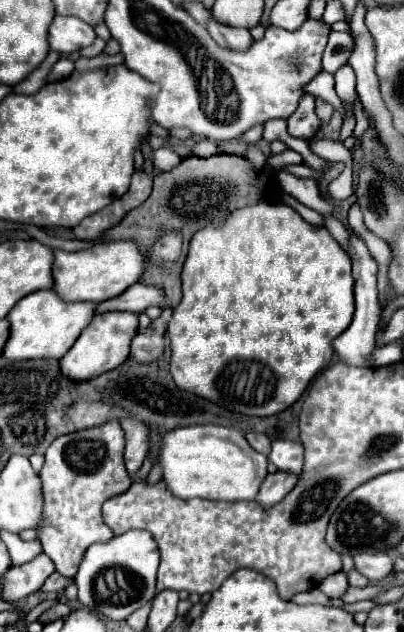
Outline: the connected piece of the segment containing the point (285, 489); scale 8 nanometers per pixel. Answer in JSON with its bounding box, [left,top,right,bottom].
[256,471,298,507]

